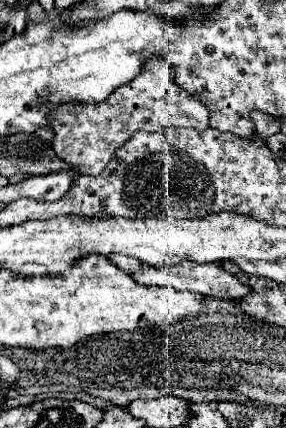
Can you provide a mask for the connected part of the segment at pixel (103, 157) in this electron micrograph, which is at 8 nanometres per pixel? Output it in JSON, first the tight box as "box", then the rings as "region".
{"box":[53,56,209,176],"region":[[[163,56],[147,60],[145,68],[129,84],[117,88],[101,104],[65,104],[53,122],[53,150],[67,164],[75,166],[79,174],[97,176],[105,170],[107,162],[115,156],[115,150],[131,138],[135,130],[157,132],[161,128],[209,128],[209,112],[201,100],[183,92],[175,82],[173,66]]]}

